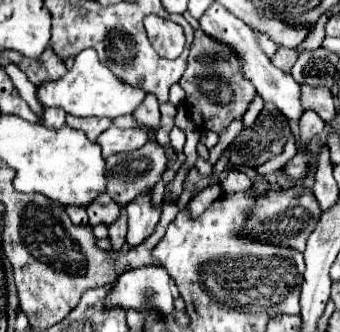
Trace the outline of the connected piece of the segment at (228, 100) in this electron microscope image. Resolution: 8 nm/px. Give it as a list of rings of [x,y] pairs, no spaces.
[[[201,29],[195,31],[195,41],[187,59],[187,69],[179,85],[187,93],[183,105],[187,107],[193,123],[199,129],[215,131],[217,135],[221,135],[233,121],[241,119],[249,103],[257,95],[251,81],[245,81],[243,73],[239,73],[239,59],[235,57],[235,53],[231,53],[231,47],[213,41],[213,37],[207,37],[207,33],[203,33]]]

